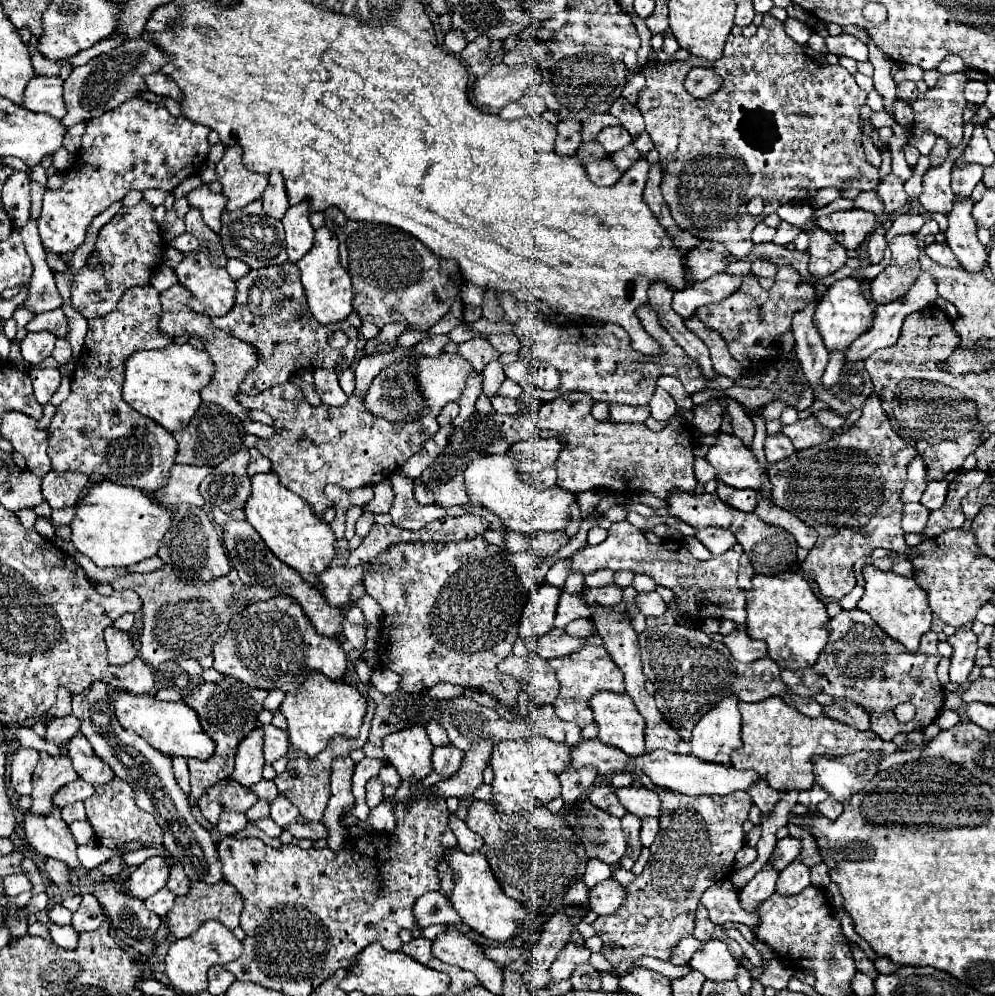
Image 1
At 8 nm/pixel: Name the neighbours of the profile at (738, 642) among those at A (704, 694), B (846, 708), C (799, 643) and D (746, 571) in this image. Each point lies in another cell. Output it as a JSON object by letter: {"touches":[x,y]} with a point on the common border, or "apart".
{"A":{"touches":[740,660]},"B":"apart","C":{"touches":[758,639]},"D":"apart"}

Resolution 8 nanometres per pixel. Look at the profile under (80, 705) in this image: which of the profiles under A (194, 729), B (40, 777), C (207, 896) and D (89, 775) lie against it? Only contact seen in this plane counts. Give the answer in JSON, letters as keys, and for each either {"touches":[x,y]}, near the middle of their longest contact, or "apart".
{"A":{"touches":[135,731]},"B":"apart","C":{"touches":[206,882]},"D":{"touches":[98,754]}}

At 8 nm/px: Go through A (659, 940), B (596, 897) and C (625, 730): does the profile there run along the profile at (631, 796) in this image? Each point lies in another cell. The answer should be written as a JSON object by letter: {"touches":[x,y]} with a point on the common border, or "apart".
{"A":{"touches":[660,803]},"B":"apart","C":"apart"}

